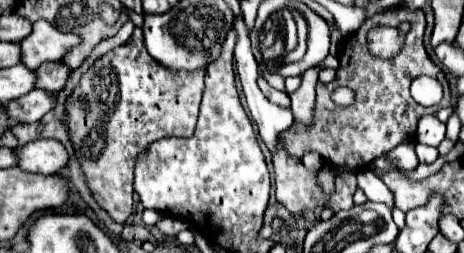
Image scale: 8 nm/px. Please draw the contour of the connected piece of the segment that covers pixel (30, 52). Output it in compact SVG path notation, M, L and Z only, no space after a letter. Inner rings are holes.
M37 20L33 32L21 42L23 46L23 64L31 70L37 70L43 62L63 60L63 56L81 42L77 34L63 32L51 26L47 20Z

